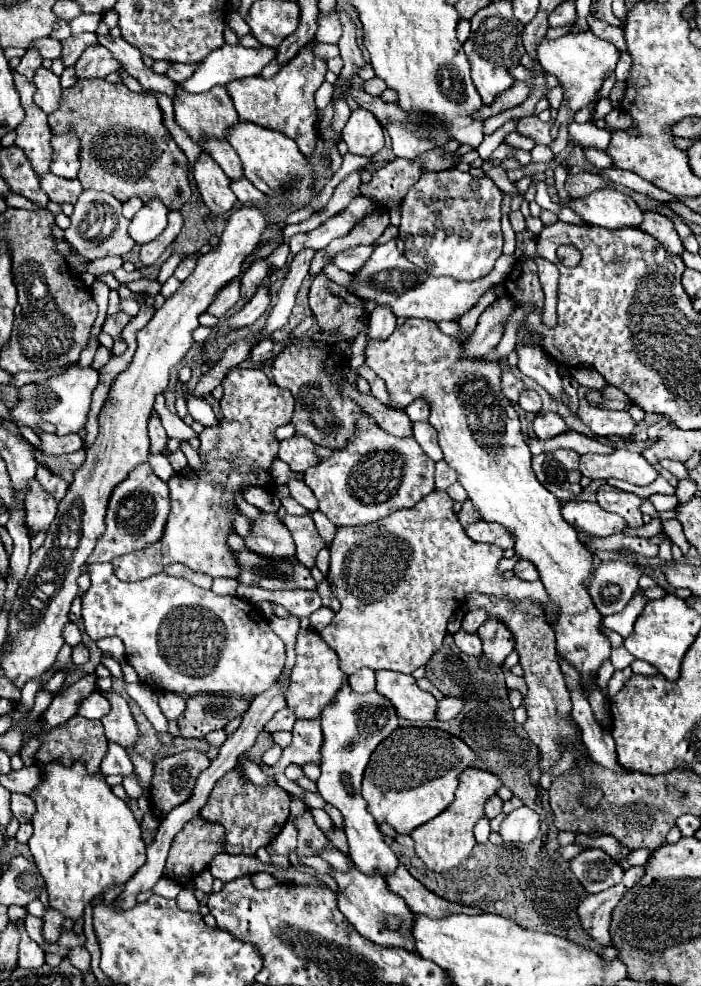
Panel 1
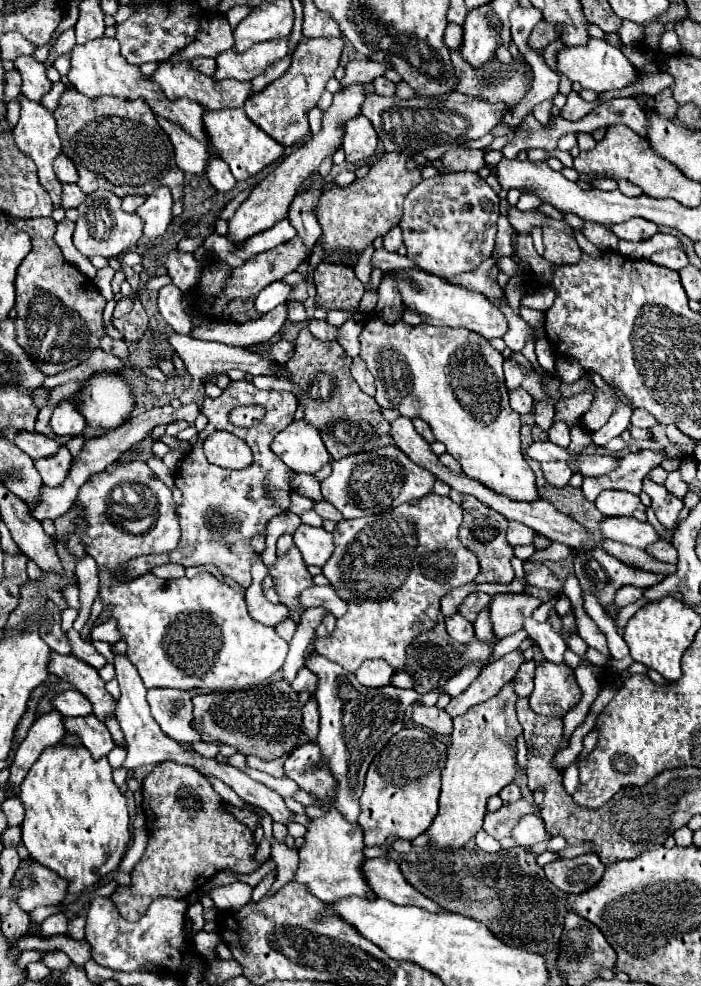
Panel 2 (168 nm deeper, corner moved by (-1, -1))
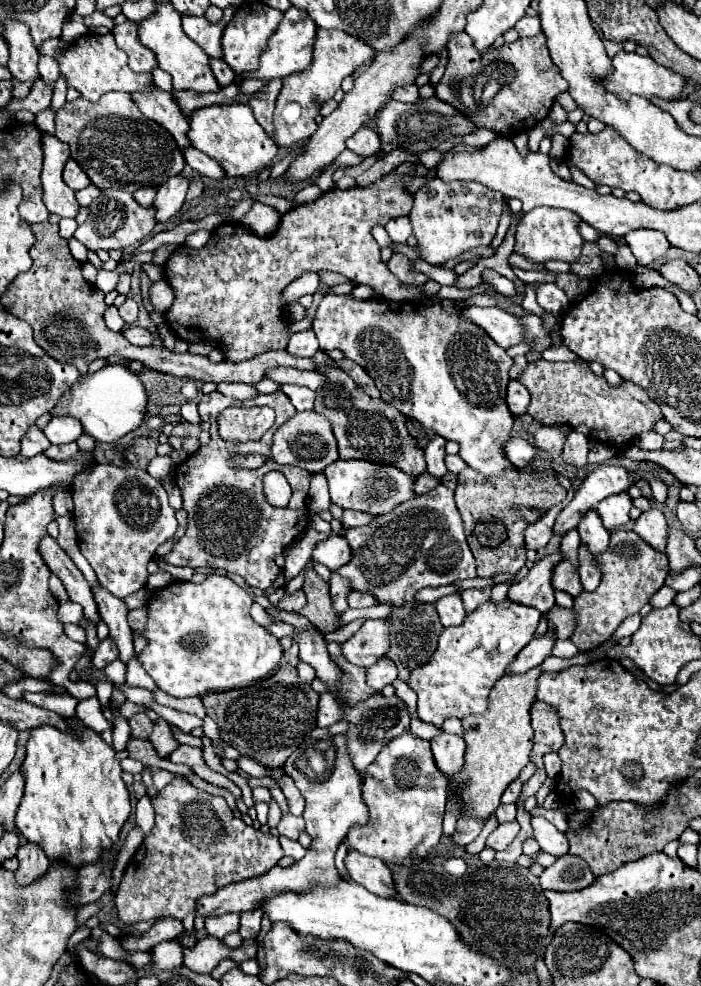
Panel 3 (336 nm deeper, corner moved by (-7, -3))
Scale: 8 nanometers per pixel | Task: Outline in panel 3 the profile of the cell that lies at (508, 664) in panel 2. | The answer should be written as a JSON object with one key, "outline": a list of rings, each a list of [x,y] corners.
{"outline":[[[545,634],[541,638],[533,638],[517,658],[507,666],[505,674],[523,674],[535,666],[539,666],[547,656],[551,656],[551,648],[555,644],[555,634]]]}

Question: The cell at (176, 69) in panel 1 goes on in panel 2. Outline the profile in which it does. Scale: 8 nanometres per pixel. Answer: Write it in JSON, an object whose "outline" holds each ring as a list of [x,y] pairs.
{"outline":[[[197,58],[197,60],[193,60],[191,64],[193,64],[193,68],[197,68],[199,72],[203,72],[203,74],[207,74],[207,76],[213,76],[215,66],[217,66],[213,58]]]}

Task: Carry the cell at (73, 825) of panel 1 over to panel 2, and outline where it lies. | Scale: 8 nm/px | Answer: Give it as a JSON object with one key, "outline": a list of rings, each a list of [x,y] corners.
{"outline":[[[55,744],[41,752],[21,784],[19,800],[25,806],[23,844],[33,860],[69,882],[71,894],[117,870],[131,838],[125,796],[113,782],[111,772],[107,758],[95,760],[83,746]]]}

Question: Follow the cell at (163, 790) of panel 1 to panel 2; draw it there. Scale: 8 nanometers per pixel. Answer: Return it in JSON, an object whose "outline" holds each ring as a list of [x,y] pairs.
{"outline":[[[175,762],[157,764],[153,772],[149,772],[147,778],[143,780],[143,812],[147,818],[149,844],[141,860],[135,864],[131,872],[131,884],[119,886],[111,896],[121,918],[129,922],[139,920],[155,898],[169,896],[169,898],[185,900],[187,896],[201,890],[209,882],[209,878],[221,870],[233,870],[237,874],[251,874],[259,868],[259,864],[253,860],[255,850],[257,850],[253,832],[245,824],[237,822],[237,818],[231,812],[227,812],[221,796],[211,788],[209,780],[203,778],[191,766],[181,766]]]}

